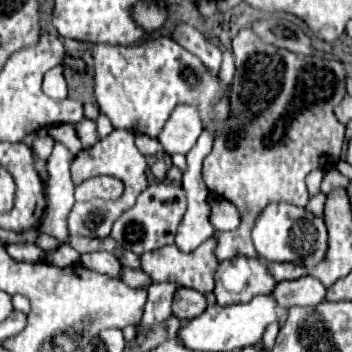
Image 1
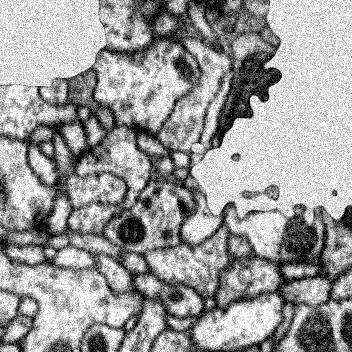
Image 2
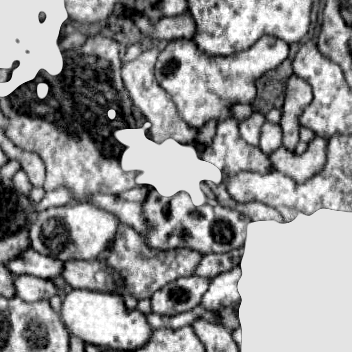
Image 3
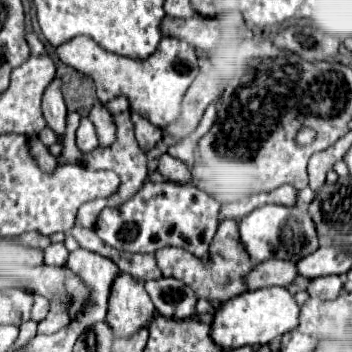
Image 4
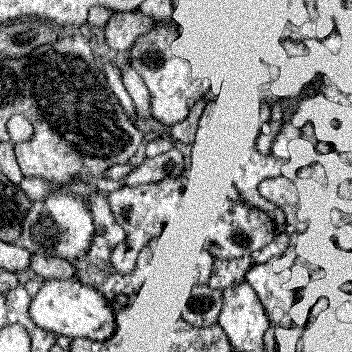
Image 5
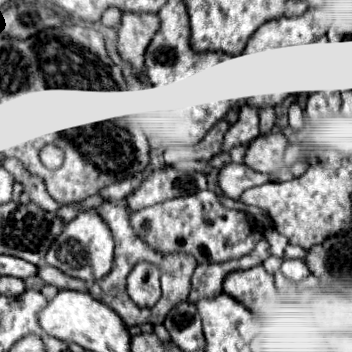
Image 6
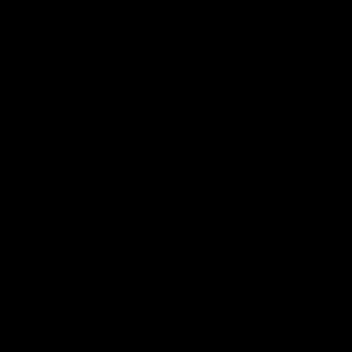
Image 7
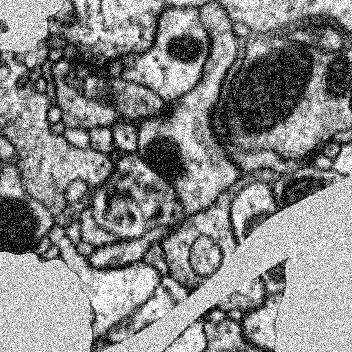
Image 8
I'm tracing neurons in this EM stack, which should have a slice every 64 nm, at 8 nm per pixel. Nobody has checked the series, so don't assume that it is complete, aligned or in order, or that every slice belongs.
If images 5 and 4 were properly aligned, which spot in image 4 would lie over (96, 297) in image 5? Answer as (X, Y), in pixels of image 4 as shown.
(237, 303)

